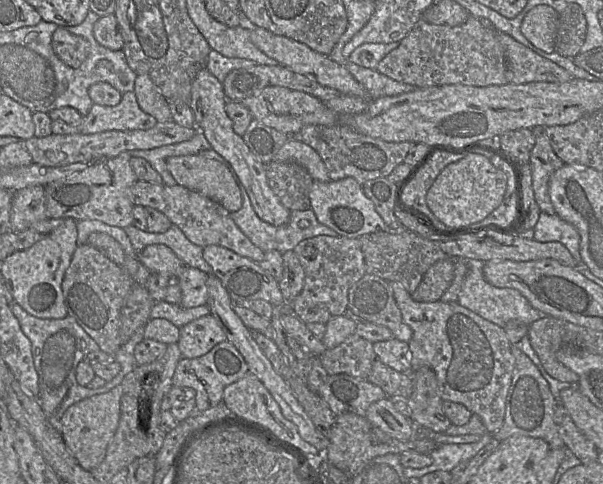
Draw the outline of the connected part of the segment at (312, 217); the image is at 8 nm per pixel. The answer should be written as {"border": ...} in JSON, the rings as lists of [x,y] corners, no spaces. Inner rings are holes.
{"border":[[[212,148],[201,151],[198,153],[198,155],[203,155],[203,156],[215,159],[217,161],[220,161],[232,172],[236,180],[236,183],[238,184],[240,188],[242,199],[243,199],[243,204],[242,204],[242,207],[238,211],[231,213],[231,217],[236,223],[236,225],[240,228],[240,230],[247,236],[247,238],[255,246],[260,248],[262,251],[266,252],[266,251],[276,250],[283,254],[286,251],[293,250],[295,246],[297,246],[301,241],[308,239],[308,238],[316,237],[319,235],[327,235],[327,236],[332,236],[332,237],[339,236],[339,234],[336,233],[334,230],[321,224],[317,220],[317,217],[311,208],[307,210],[302,210],[302,211],[298,211],[298,210],[290,211],[289,222],[281,226],[274,226],[261,220],[256,214],[256,212],[254,211],[249,195],[247,194],[245,187],[241,183],[238,175],[236,174],[231,164]],[[301,219],[307,219],[310,222],[310,225],[306,228],[301,228],[299,226],[299,222]]]}

